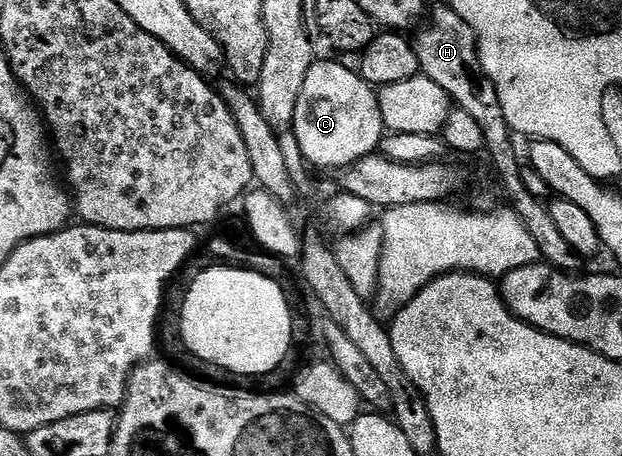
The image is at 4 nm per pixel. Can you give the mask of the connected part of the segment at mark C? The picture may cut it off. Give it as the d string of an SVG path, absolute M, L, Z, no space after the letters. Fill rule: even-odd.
M317 61L301 85L301 97L297 97L294 131L300 153L315 167L336 169L365 158L378 148L375 146L385 134L376 88L343 63Z

